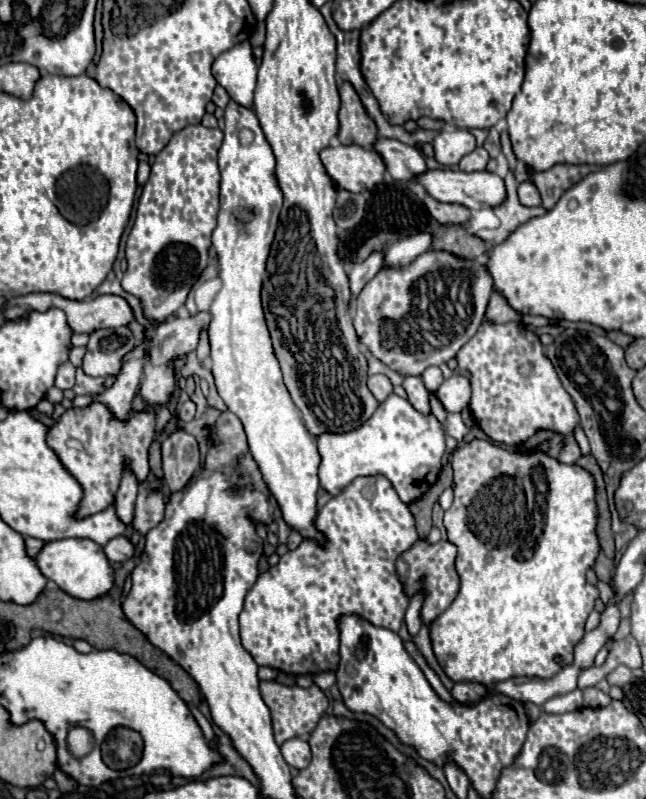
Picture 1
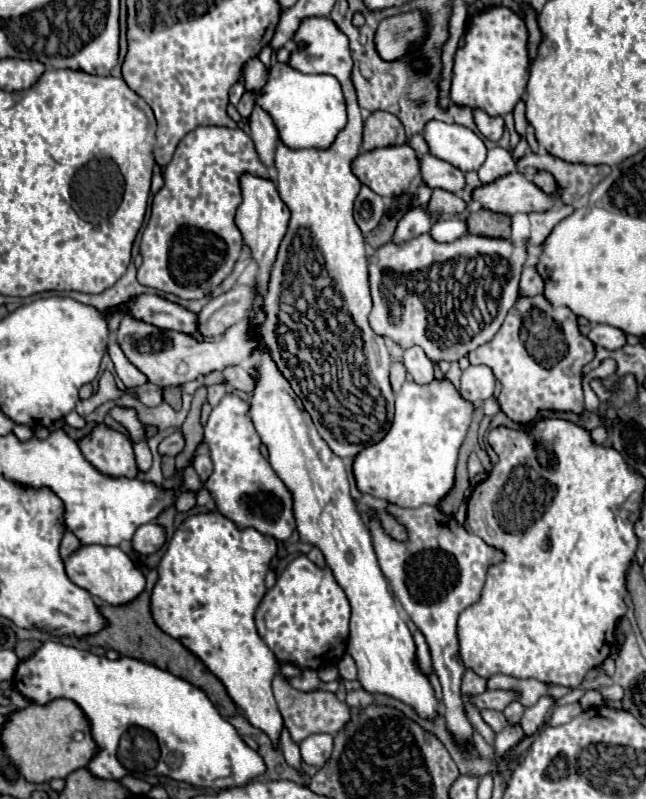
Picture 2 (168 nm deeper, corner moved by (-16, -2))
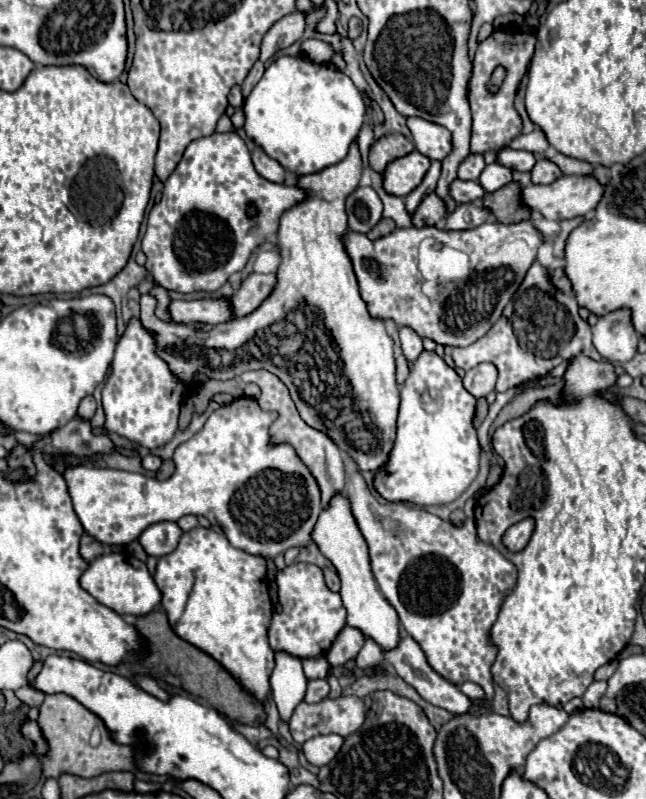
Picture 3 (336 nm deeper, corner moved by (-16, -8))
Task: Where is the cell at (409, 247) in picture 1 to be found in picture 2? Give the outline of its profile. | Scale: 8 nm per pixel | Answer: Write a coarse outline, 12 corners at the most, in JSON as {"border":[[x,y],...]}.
{"border":[[438,220],[430,234],[440,242],[454,242],[466,234],[464,220]]}

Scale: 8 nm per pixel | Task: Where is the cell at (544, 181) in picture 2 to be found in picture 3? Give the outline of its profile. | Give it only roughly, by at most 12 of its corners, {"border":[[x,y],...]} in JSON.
{"border":[[538,158],[532,168],[534,184],[552,184],[562,176],[548,158]]}

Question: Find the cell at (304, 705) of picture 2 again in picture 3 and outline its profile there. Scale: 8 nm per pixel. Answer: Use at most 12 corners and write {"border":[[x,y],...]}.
{"border":[[356,696],[300,702],[290,718],[298,744],[350,736],[364,724]]}

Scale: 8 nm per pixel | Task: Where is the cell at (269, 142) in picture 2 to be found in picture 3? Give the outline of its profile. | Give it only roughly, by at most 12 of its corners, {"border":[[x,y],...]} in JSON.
{"border":[[262,148],[252,152],[256,172],[282,184],[284,168],[268,158]]}

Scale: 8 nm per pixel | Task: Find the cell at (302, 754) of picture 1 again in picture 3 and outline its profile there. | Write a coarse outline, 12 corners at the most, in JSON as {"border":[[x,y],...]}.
{"border":[[322,734],[304,742],[310,764],[324,766],[338,754],[342,736]]}

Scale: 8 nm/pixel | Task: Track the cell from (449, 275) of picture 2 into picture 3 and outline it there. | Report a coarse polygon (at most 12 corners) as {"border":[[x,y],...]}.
{"border":[[530,220],[452,232],[472,274],[430,298],[438,228],[342,240],[370,314],[444,346],[502,316],[544,242]]}

